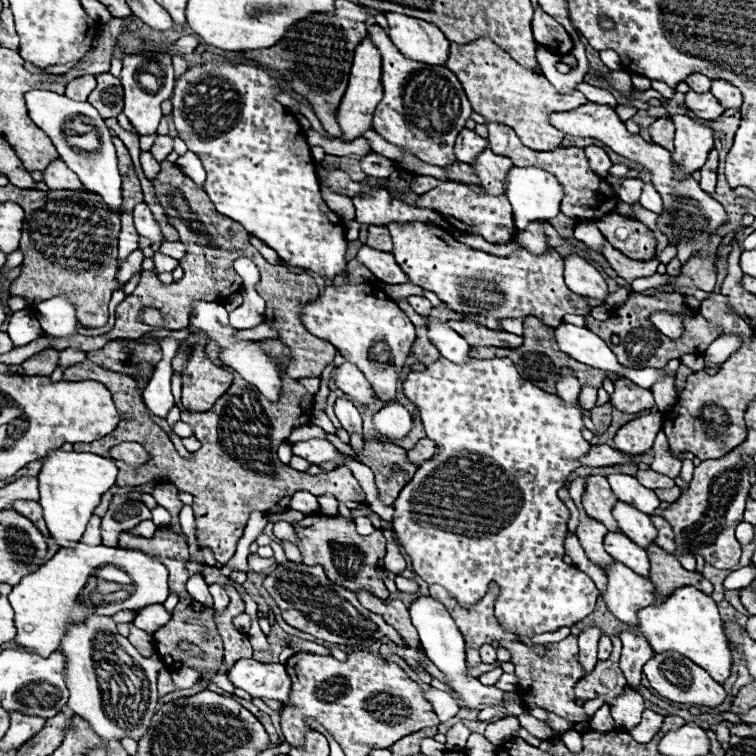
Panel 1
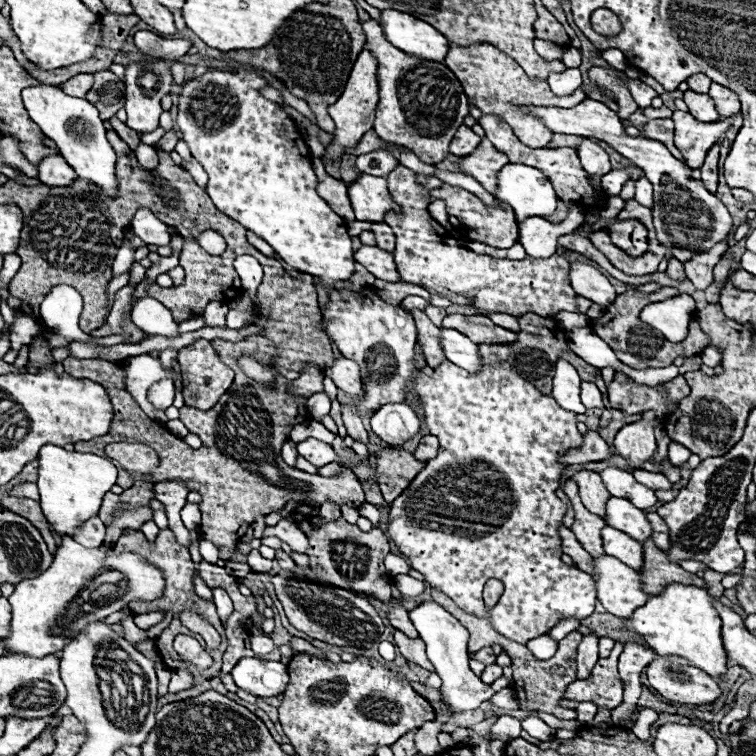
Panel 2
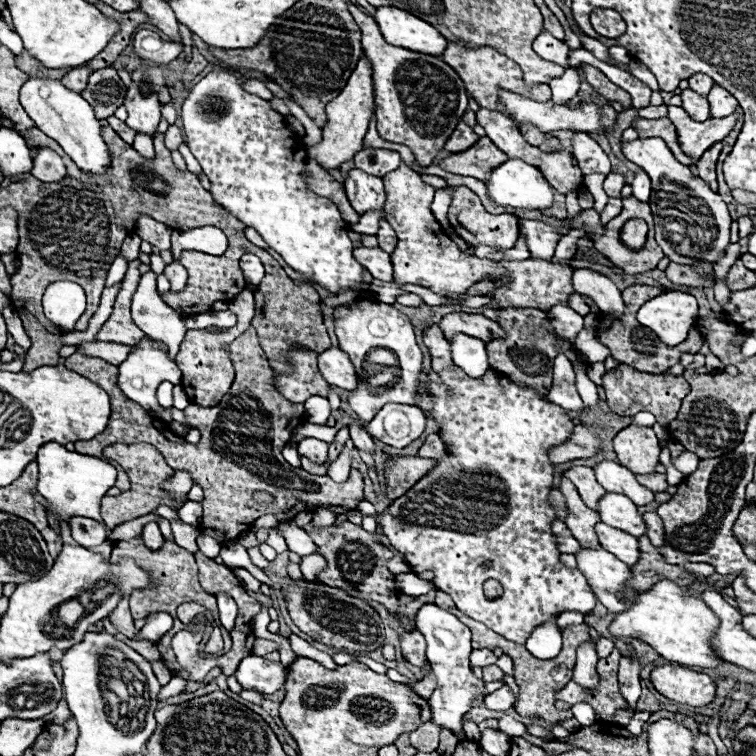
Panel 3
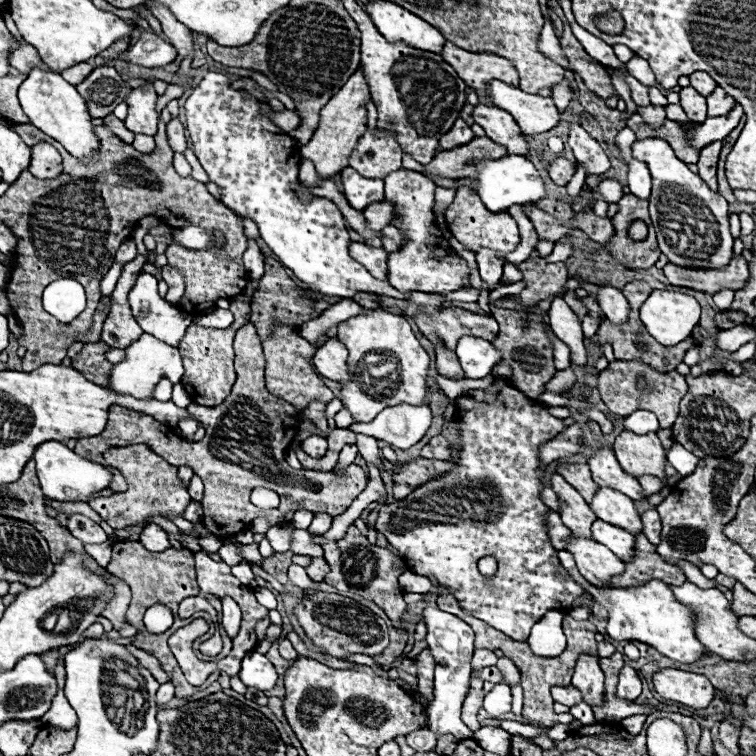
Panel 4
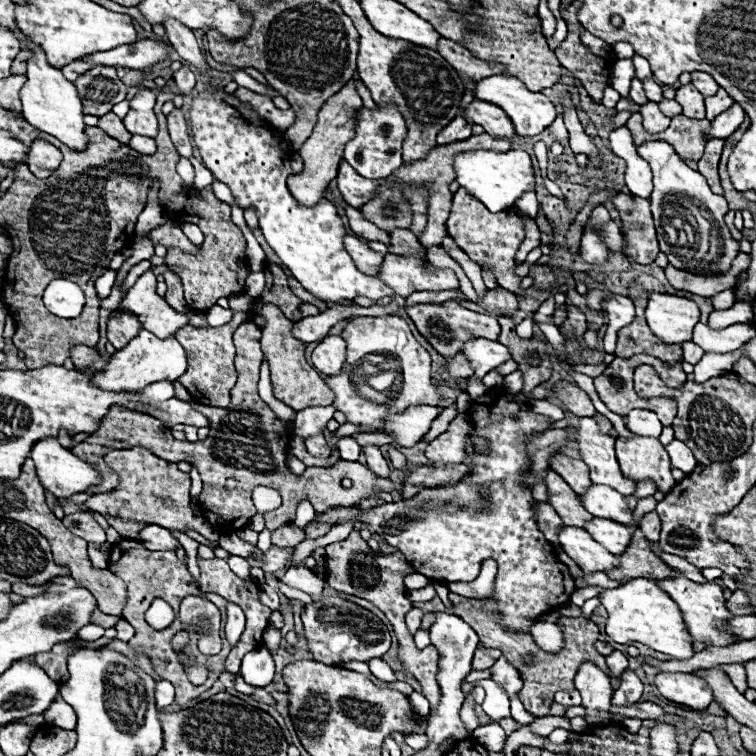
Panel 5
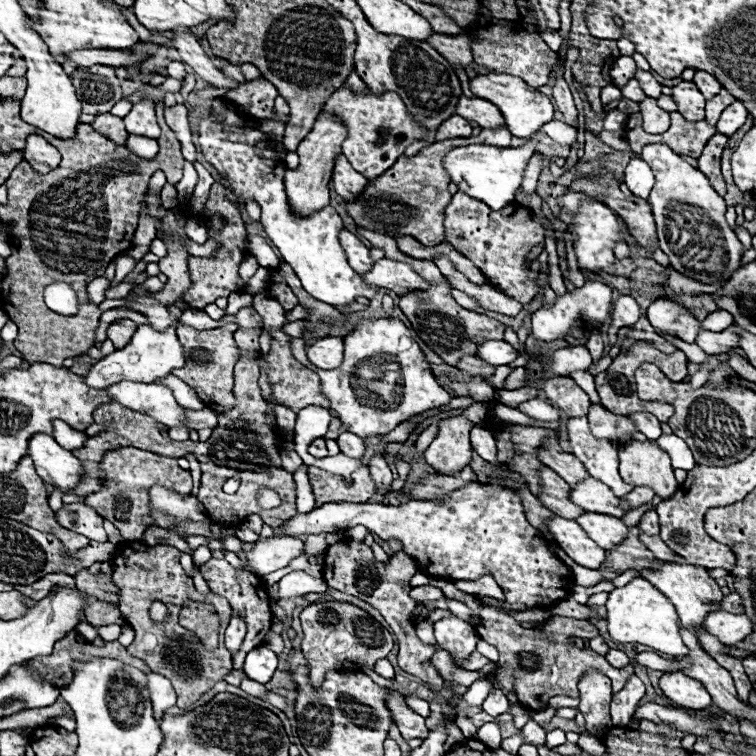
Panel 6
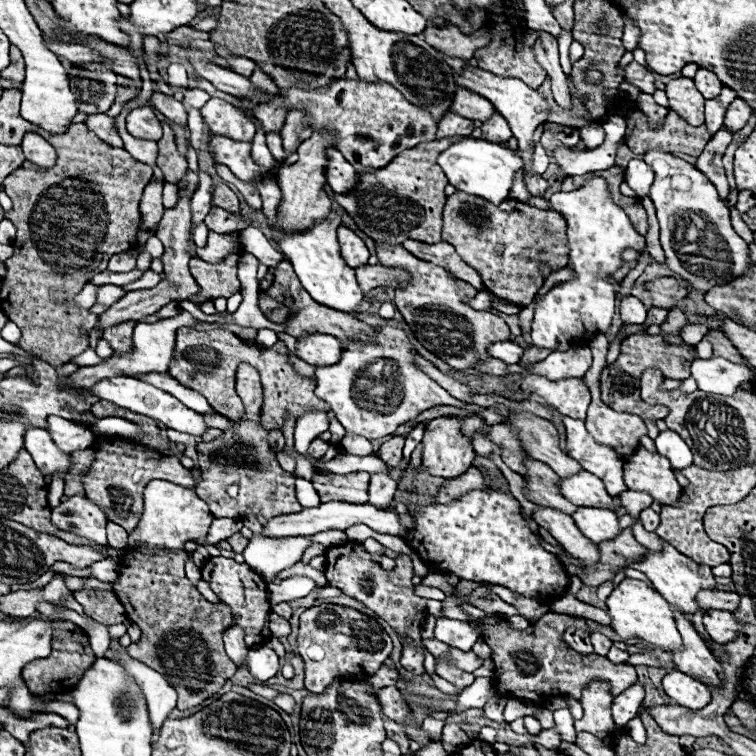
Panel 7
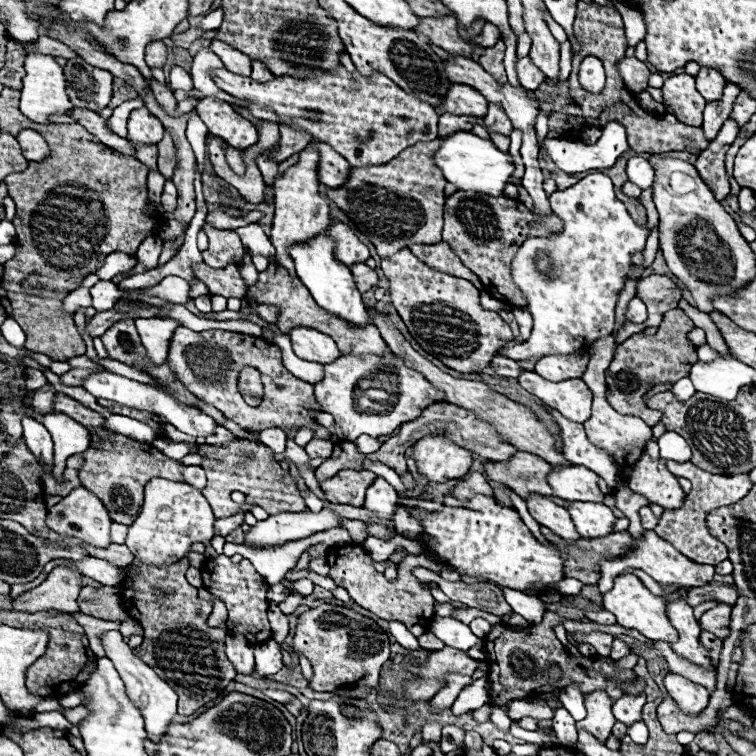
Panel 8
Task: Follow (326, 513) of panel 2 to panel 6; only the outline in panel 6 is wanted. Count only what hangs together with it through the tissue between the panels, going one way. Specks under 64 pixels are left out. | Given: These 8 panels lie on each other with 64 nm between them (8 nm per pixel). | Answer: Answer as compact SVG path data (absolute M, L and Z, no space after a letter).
M320 533L317 535L308 535L305 541L306 556L316 556L317 554L325 553L328 548L328 544L325 541L326 533Z

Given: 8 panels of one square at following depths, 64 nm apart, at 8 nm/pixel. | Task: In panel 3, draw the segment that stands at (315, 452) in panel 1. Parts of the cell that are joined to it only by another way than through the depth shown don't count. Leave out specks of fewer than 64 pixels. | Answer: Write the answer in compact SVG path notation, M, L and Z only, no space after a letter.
M304 438L298 444L300 456L306 456L314 464L324 464L328 460L328 444L316 438Z

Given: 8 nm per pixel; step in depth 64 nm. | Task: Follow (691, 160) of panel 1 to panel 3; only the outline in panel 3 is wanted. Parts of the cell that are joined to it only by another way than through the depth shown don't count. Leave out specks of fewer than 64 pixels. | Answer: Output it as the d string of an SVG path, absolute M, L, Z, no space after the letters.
M668 106L668 118L676 126L678 144L682 152L686 152L692 158L692 164L696 164L700 154L704 154L708 146L722 142L728 136L728 132L736 124L738 114L730 114L728 118L710 118L706 122L694 122L684 112L684 108Z

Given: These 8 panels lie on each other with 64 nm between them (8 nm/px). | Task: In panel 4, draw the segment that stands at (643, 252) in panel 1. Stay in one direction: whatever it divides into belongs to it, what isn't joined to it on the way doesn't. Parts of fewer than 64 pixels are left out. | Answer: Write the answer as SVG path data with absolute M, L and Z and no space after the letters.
M636 220L636 222L632 222L632 224L628 226L628 236L630 236L632 240L636 240L636 242L644 240L646 234L648 234L648 228L646 228L646 224L644 224L642 220Z

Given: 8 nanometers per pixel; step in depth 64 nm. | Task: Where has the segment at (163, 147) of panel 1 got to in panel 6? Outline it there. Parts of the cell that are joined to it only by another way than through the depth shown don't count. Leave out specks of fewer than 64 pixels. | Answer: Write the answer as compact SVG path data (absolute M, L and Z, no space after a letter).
M176 104L172 108L164 110L166 114L166 122L172 128L172 132L176 134L180 146L182 146L182 156L190 162L196 160L197 150L192 144L192 134L190 134L190 124L188 124L188 110L184 104Z

